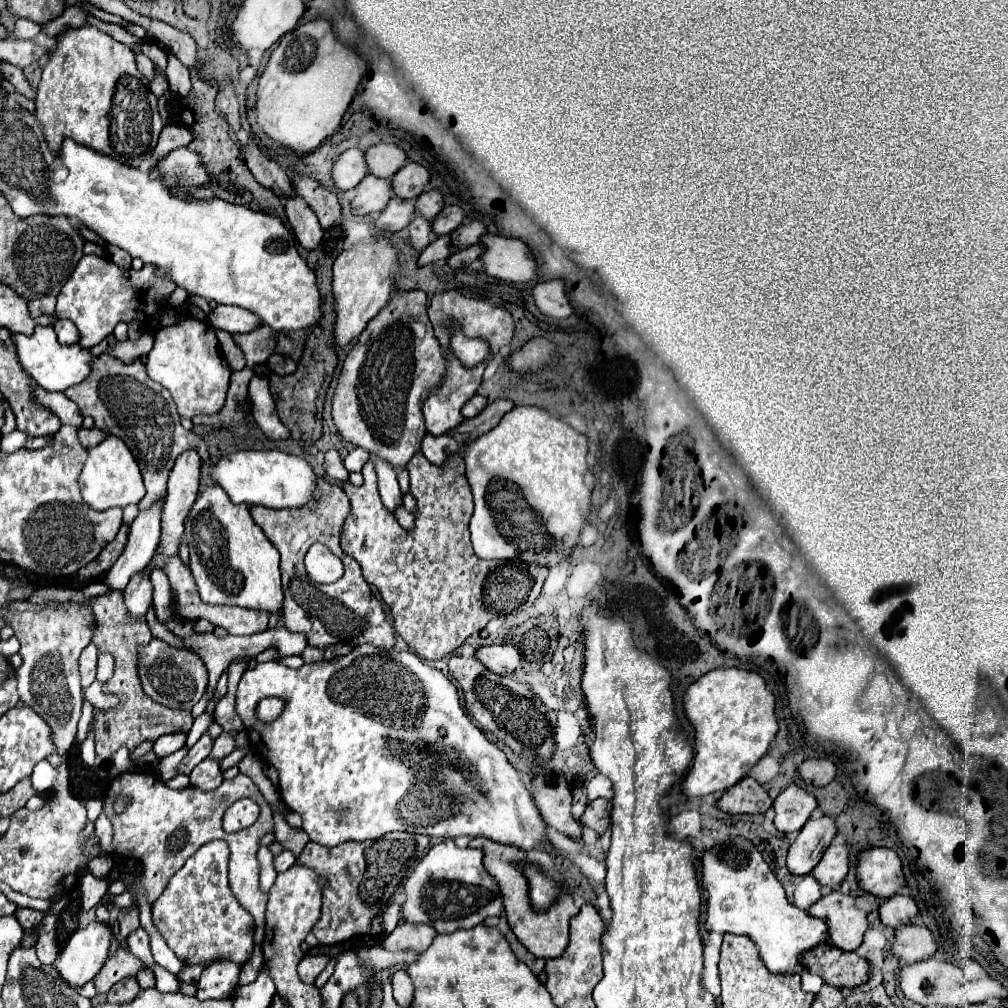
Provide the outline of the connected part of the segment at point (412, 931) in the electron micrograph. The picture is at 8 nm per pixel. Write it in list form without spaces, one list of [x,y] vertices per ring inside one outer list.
[[[398,924],[396,930],[384,938],[384,948],[388,950],[412,950],[422,954],[434,940],[436,930],[430,926],[422,926],[422,924]]]

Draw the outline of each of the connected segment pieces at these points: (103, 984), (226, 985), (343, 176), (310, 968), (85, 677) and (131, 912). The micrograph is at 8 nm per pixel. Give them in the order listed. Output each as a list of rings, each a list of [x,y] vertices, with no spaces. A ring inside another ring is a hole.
[[[118,948],[116,952],[112,952],[104,964],[104,968],[98,972],[94,986],[98,990],[98,994],[106,994],[116,982],[120,982],[126,976],[136,976],[138,970],[146,968],[132,952],[126,952],[122,948]]]
[[[222,960],[210,964],[208,968],[204,968],[200,980],[198,980],[198,992],[196,996],[200,1000],[224,1000],[230,998],[232,992],[238,986],[238,970],[240,964]]]
[[[350,148],[334,162],[332,168],[332,182],[336,190],[352,190],[362,178],[366,176],[366,162],[364,152]]]
[[[306,956],[300,964],[298,964],[298,974],[306,984],[314,984],[316,976],[324,970],[324,966],[328,964],[328,956]]]
[[[88,644],[80,656],[80,684],[82,684],[82,688],[88,688],[94,682],[96,660],[98,660],[98,650],[94,644]]]
[[[136,908],[120,909],[118,912],[119,935],[125,940],[130,933],[140,926],[139,913]]]

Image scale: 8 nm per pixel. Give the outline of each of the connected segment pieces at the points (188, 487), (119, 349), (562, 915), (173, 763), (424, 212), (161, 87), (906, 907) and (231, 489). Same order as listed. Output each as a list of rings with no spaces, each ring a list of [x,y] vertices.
[[[186,450],[178,456],[170,478],[168,478],[168,492],[162,506],[162,536],[158,542],[158,550],[154,552],[152,566],[158,570],[164,570],[164,560],[170,560],[172,556],[178,556],[178,546],[184,536],[184,520],[198,496],[198,478],[200,478],[200,456],[196,450]]]
[[[145,333],[135,341],[124,340],[124,342],[120,342],[120,340],[116,340],[116,344],[110,350],[106,350],[106,354],[120,358],[122,362],[132,362],[134,358],[148,354],[153,348],[153,343],[153,338]]]
[[[472,838],[468,842],[468,848],[480,848],[484,852],[484,868],[488,870],[488,874],[492,878],[498,880],[508,924],[510,924],[512,932],[516,934],[516,938],[526,946],[526,950],[538,958],[560,956],[560,952],[564,952],[568,946],[570,918],[578,914],[578,906],[574,904],[574,898],[568,892],[562,892],[550,908],[546,908],[544,912],[536,912],[530,904],[530,898],[528,898],[530,888],[528,888],[528,880],[522,872],[522,866],[528,864],[528,856],[524,850],[520,850],[516,846],[498,844],[488,838]]]
[[[182,747],[174,754],[161,759],[157,766],[159,777],[164,781],[175,777],[177,775],[176,768],[178,767],[180,761],[184,759],[184,756],[186,756],[187,753],[188,749],[186,749],[186,747]]]
[[[430,190],[430,192],[422,192],[422,196],[416,198],[414,202],[414,214],[416,216],[422,216],[426,218],[428,222],[432,222],[436,218],[436,214],[444,208],[444,202],[442,202],[442,194],[436,192],[436,190]]]
[[[155,66],[155,77],[150,82],[150,90],[157,98],[159,98],[168,89],[169,89],[169,83],[166,79],[165,74],[163,74],[158,69],[158,67]]]
[[[892,896],[878,908],[880,922],[890,928],[900,928],[902,924],[912,924],[918,916],[918,906],[910,896]]]
[[[240,450],[222,456],[208,468],[210,480],[218,484],[232,502],[268,508],[302,508],[312,500],[314,472],[302,456],[290,456],[280,450]]]

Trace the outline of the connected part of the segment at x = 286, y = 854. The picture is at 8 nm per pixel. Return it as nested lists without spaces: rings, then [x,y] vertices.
[[[284,850],[282,854],[278,854],[276,858],[274,858],[274,870],[280,874],[280,872],[284,872],[284,870],[288,870],[292,864],[296,862],[296,858],[294,858],[294,854],[290,852],[290,850]]]

